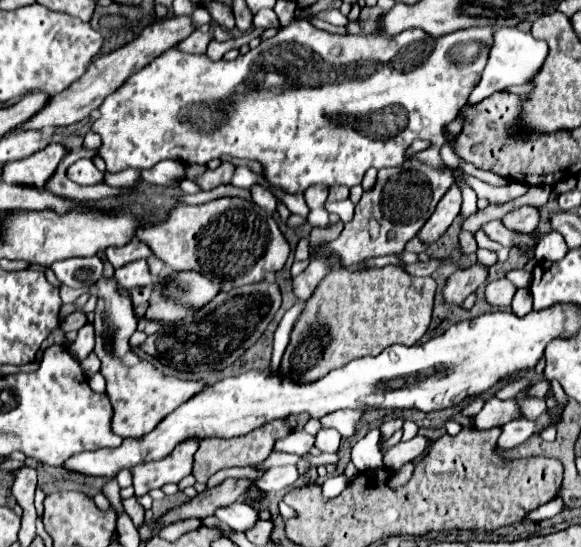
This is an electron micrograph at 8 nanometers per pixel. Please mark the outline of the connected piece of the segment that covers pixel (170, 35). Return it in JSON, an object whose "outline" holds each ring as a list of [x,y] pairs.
{"outline":[[[170,16],[166,20],[156,20],[152,26],[146,26],[142,30],[142,34],[136,36],[130,44],[126,44],[126,46],[122,46],[106,56],[98,56],[88,66],[88,72],[84,72],[84,76],[80,80],[76,80],[64,92],[50,96],[50,100],[44,104],[44,108],[40,112],[36,112],[30,120],[26,120],[18,128],[20,130],[24,130],[24,128],[26,130],[40,130],[40,128],[48,128],[48,126],[70,126],[70,124],[84,120],[86,116],[90,116],[92,110],[96,110],[106,100],[106,96],[116,92],[126,82],[126,78],[130,78],[136,70],[144,68],[152,58],[156,58],[162,52],[166,52],[168,48],[176,46],[180,40],[184,40],[192,32],[194,32],[194,28],[192,28],[190,16]]]}

